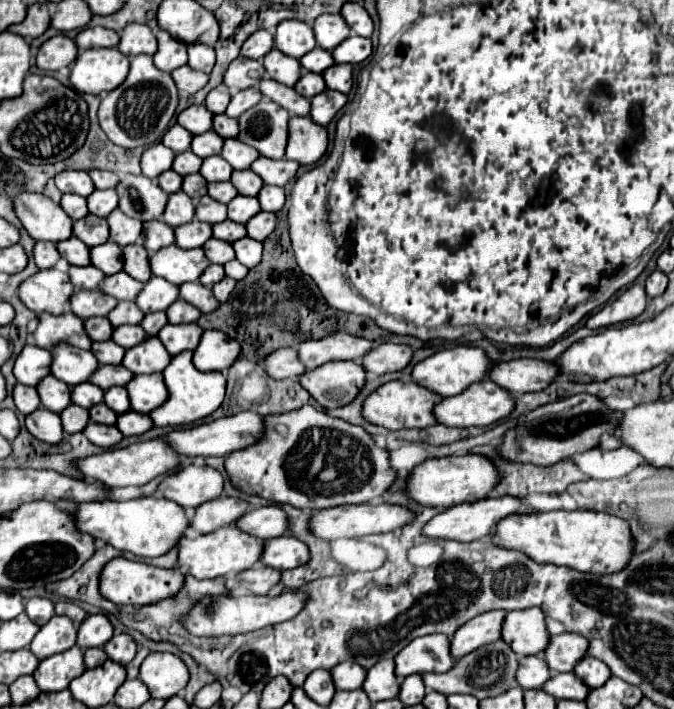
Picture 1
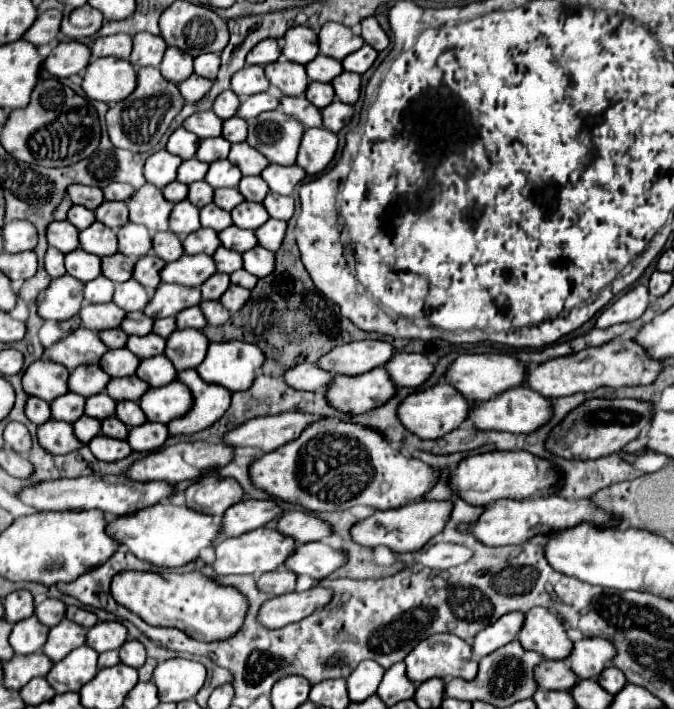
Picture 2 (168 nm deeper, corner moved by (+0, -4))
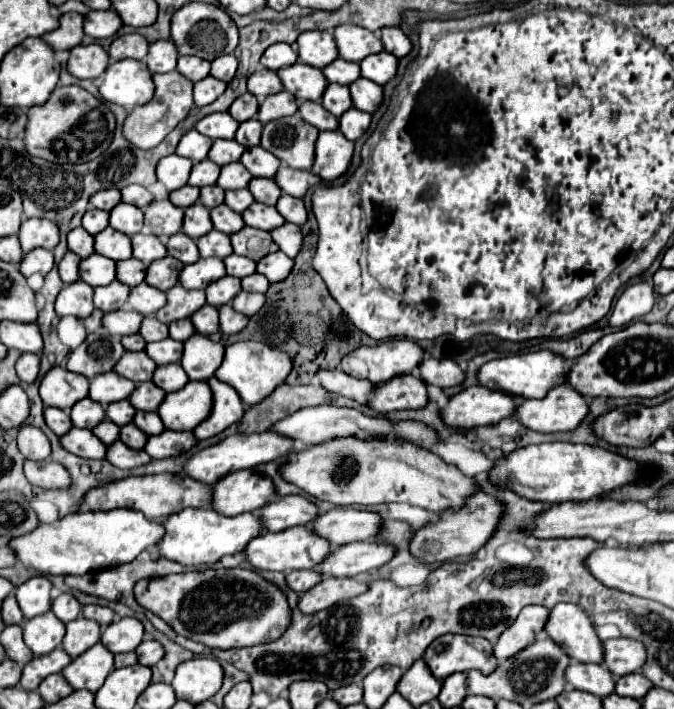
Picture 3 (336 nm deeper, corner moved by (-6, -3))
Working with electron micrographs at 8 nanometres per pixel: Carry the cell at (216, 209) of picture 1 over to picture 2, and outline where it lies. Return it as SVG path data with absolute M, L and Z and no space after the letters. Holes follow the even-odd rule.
M210 202L208 206L204 206L204 208L200 210L200 222L202 222L202 226L212 228L212 230L216 230L216 232L222 232L224 228L232 226L230 212L218 208L214 202Z

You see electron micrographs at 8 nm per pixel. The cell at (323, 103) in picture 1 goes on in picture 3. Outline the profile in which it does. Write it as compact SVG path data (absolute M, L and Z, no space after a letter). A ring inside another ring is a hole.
M352 107L350 111L346 111L340 117L340 131L344 133L346 139L356 141L370 127L370 121L372 121L372 115L370 113L364 113L364 111L358 111L358 109Z

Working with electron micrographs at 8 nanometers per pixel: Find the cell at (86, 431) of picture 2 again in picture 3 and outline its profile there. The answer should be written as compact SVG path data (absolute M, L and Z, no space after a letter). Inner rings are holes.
M106 419L98 427L94 427L94 435L98 435L98 439L102 439L102 443L112 445L120 437L120 427L116 423L112 423L112 421Z

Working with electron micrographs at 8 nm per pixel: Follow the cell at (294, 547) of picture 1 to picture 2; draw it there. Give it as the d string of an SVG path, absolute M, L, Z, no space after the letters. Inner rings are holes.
M310 542L310 544L300 544L286 560L284 568L296 574L306 574L314 580L322 580L328 574L332 574L336 568L344 564L346 556L340 550L334 550L326 542Z

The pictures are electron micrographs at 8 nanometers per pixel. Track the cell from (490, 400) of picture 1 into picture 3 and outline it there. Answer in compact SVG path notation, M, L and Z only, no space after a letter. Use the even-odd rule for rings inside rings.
M570 385L554 387L544 399L526 399L516 409L520 423L540 433L574 431L588 413L586 399Z

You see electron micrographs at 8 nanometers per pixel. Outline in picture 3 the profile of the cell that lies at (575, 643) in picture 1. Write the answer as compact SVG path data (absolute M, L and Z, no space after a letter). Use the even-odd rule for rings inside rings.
M618 637L604 641L604 665L616 673L616 677L624 677L636 673L646 663L646 647L642 641Z

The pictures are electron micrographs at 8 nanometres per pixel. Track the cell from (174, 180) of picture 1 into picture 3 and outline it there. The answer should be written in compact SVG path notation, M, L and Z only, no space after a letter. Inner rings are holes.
M186 185L186 187L178 189L178 191L172 191L172 193L170 193L170 201L172 201L176 207L186 209L186 207L190 207L190 205L194 205L194 203L198 201L198 195L200 195L200 189L196 189L196 187L192 187L192 185Z

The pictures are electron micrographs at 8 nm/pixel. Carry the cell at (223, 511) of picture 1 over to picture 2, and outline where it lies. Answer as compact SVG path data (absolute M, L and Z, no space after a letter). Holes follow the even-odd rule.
M240 500L222 516L222 536L240 536L270 524L282 514L272 500Z

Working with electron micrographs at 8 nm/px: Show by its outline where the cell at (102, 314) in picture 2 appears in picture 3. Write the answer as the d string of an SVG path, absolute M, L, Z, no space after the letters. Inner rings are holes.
M118 309L112 313L106 313L102 319L104 329L108 329L112 335L134 335L140 331L140 325L144 321L144 315L140 315L138 311L130 311L130 309Z

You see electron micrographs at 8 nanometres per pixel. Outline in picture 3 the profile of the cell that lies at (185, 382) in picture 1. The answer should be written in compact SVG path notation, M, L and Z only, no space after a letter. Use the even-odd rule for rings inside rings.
M212 377L208 379L208 385L212 387L214 393L214 409L206 421L202 421L196 429L194 435L198 439L210 439L224 429L228 429L232 423L238 423L244 415L244 403L240 395L236 395L236 389L230 387L228 383Z

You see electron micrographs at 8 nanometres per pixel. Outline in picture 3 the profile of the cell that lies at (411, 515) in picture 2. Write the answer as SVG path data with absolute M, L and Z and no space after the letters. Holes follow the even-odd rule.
M486 493L472 495L466 503L466 507L458 511L446 511L442 513L442 519L438 523L424 525L414 531L410 551L414 557L426 563L436 563L436 561L452 561L458 555L476 555L496 533L498 523L504 515L504 503L502 499L490 497Z

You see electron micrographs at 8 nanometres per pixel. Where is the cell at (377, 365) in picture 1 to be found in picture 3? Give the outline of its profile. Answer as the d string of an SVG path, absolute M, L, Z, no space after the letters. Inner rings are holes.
M424 359L418 369L428 385L438 385L442 389L462 385L466 379L466 373L452 359Z

